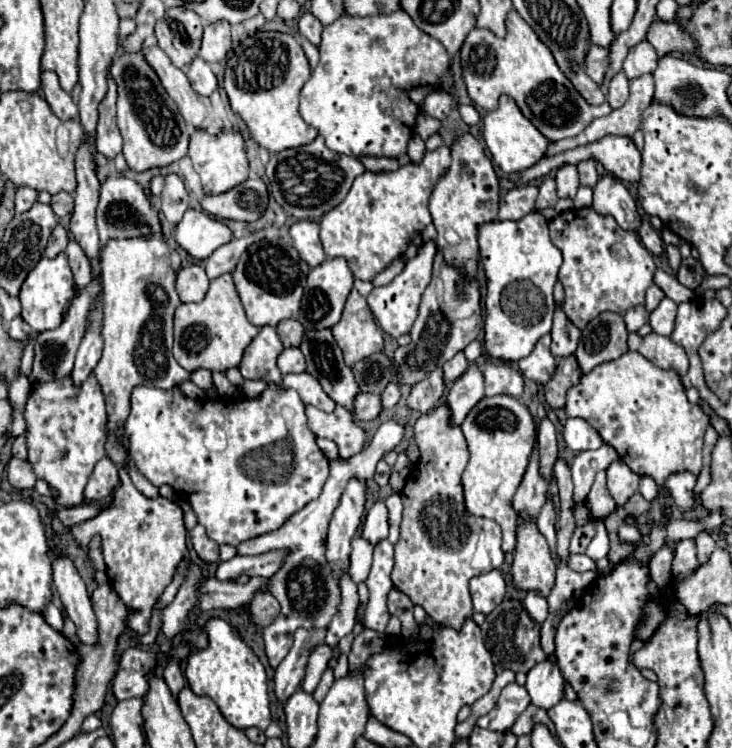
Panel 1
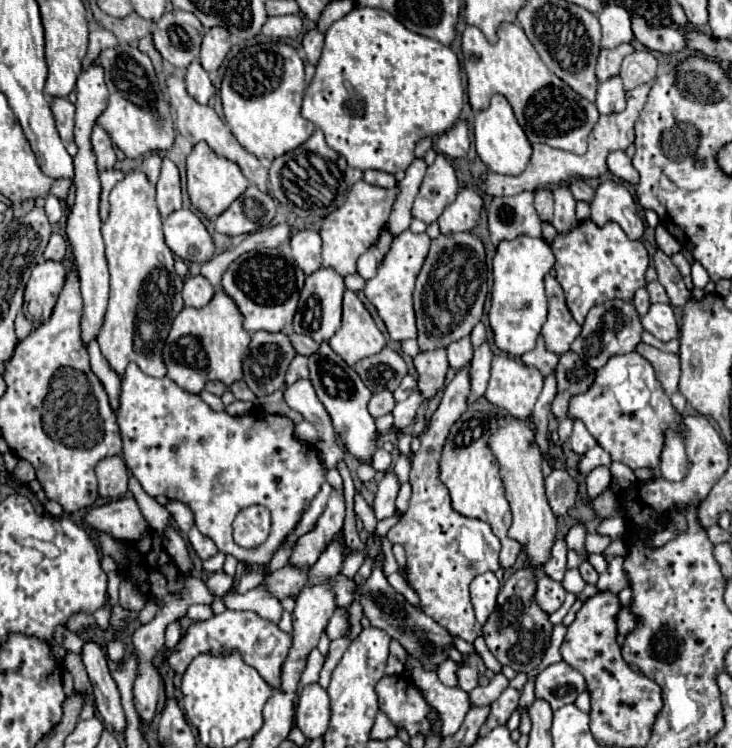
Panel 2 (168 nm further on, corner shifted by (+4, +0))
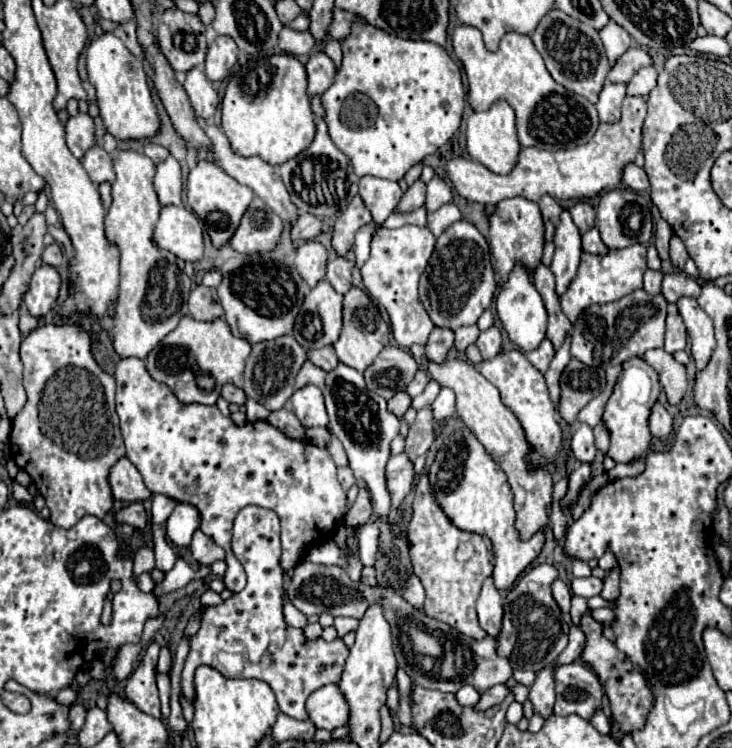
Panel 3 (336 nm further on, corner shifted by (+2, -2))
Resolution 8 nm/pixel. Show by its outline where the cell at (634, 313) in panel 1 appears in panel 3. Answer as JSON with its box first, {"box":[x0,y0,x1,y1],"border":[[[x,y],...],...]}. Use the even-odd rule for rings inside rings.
{"box":[644,270,662,294],"border":[[[646,270],[644,274],[644,292],[648,294],[660,294],[660,282],[662,282],[662,270]]]}

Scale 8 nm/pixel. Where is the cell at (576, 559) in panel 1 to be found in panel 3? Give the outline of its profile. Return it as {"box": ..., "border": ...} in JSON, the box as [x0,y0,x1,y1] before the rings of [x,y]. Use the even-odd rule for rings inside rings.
{"box":[572,576,602,598],"border":[[[588,576],[588,578],[572,578],[572,592],[584,598],[592,598],[596,594],[600,594],[602,590],[602,580]]]}

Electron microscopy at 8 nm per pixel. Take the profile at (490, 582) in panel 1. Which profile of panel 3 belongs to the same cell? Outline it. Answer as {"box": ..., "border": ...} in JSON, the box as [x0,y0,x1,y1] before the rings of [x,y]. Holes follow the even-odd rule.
{"box":[476,576,504,636],"border":[[[490,576],[484,580],[482,592],[480,592],[478,600],[476,600],[476,612],[478,612],[480,626],[488,632],[488,636],[498,636],[500,620],[502,620],[504,610],[502,610],[500,590],[496,590]]]}

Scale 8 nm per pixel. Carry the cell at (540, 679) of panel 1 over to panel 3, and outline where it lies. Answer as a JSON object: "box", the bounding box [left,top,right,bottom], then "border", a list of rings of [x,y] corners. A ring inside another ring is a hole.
{"box":[554,662,602,720],"border":[[[572,662],[556,670],[556,704],[554,714],[578,714],[586,720],[600,706],[602,688],[598,678],[582,664]]]}

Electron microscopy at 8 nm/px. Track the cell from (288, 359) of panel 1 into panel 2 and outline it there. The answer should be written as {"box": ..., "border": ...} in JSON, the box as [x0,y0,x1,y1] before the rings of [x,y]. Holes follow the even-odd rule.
{"box":[286,356,308,384],"border":[[[296,356],[294,360],[292,360],[292,364],[290,364],[290,368],[288,368],[288,372],[286,372],[286,384],[294,384],[296,380],[300,380],[300,378],[308,378],[308,358],[306,356]]]}

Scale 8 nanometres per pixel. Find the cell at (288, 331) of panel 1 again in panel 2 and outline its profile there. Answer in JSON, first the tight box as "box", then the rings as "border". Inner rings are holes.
{"box":[290,334,318,356],"border":[[[290,334],[290,342],[294,344],[294,350],[302,356],[312,356],[314,352],[318,352],[318,342],[314,342],[310,336]]]}

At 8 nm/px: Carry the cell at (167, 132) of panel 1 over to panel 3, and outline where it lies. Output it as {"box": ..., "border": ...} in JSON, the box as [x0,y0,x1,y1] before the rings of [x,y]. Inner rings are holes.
{"box":[86,32,160,140],"border":[[[106,32],[102,38],[92,40],[86,48],[86,64],[88,80],[96,88],[100,118],[116,140],[142,140],[160,134],[158,108],[146,82],[144,64],[140,58],[128,52],[122,40],[118,40],[112,32]]]}

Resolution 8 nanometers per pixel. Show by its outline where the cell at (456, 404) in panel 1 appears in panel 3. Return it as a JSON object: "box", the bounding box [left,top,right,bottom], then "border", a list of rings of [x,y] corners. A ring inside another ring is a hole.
{"box":[476,326,502,360],"border":[[[492,326],[486,332],[480,332],[476,346],[478,346],[478,350],[480,350],[480,354],[482,354],[484,360],[492,360],[500,352],[500,346],[502,346],[500,330]]]}

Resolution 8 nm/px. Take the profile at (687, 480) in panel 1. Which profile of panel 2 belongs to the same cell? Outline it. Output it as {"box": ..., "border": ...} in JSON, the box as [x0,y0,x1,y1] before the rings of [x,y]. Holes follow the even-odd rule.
{"box":[660,428,686,480],"border":[[[670,428],[664,432],[660,470],[662,470],[662,476],[666,476],[668,480],[682,480],[682,476],[686,476],[684,444],[682,444],[682,438]]]}

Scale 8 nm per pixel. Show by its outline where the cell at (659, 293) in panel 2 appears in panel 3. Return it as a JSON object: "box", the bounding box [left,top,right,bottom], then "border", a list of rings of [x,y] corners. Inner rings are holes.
{"box":[662,272,700,302],"border":[[[684,272],[678,274],[666,274],[664,282],[662,282],[662,294],[668,302],[676,302],[680,296],[692,296],[698,298],[700,296],[700,282],[686,276]]]}

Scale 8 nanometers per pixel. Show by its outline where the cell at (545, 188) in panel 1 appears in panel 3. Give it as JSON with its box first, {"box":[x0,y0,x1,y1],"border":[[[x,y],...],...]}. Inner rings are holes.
{"box":[538,196,562,240],"border":[[[542,196],[538,206],[540,206],[542,218],[544,218],[544,226],[546,226],[546,240],[552,240],[554,228],[556,228],[556,220],[558,220],[558,214],[560,214],[562,206],[552,196]]]}

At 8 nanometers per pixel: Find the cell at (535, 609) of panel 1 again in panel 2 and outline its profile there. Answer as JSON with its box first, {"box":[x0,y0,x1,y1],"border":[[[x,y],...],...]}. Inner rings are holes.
{"box":[536,574,566,614],"border":[[[540,574],[538,576],[538,592],[536,592],[536,596],[538,596],[538,604],[542,604],[542,610],[552,614],[564,604],[566,590],[562,588],[560,582],[550,580],[546,574]]]}

